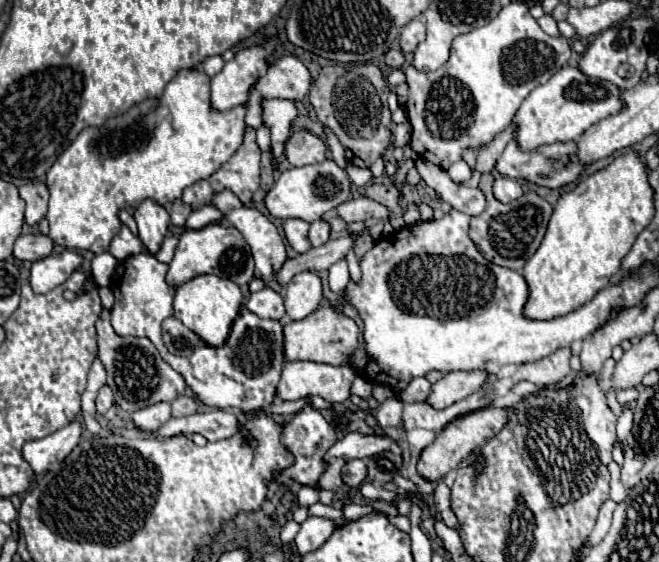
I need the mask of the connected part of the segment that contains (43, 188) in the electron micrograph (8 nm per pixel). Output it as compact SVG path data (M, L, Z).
M31 181L19 187L19 195L25 199L27 209L25 209L25 221L29 225L37 225L39 219L45 217L47 213L47 201L49 201L49 193L47 193L47 185L41 181Z

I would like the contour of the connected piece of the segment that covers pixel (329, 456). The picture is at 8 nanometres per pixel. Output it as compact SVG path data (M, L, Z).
M345 433L327 453L325 453L325 473L319 479L317 489L335 491L343 485L341 469L351 459L365 459L373 457L381 451L391 449L393 441L389 437L375 437L375 435L361 435L361 433Z

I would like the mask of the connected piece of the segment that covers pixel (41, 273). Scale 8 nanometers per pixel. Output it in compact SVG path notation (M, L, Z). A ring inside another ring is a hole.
M63 249L59 253L51 253L31 267L31 287L35 293L47 293L69 279L69 275L83 263L83 257L73 249Z

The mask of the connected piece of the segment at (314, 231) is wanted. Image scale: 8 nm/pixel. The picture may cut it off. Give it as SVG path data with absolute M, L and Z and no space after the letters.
M315 221L315 223L311 223L311 227L309 227L309 241L311 241L311 247L319 247L319 245L323 245L323 243L327 243L327 239L329 239L329 225L327 225L327 221Z

